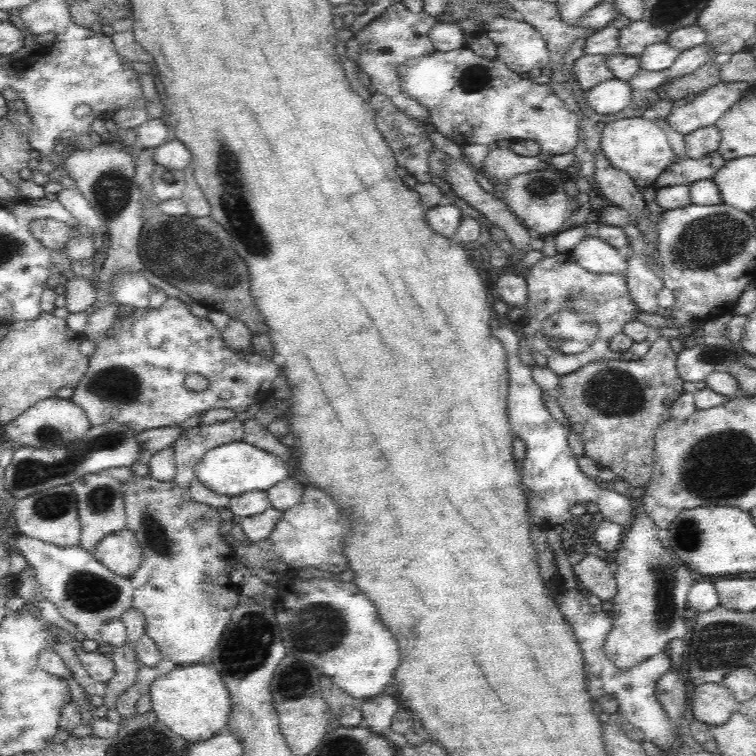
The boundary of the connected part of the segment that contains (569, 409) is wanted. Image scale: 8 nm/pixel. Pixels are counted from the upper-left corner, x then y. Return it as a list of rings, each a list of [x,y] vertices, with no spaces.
[[[660,336],[641,360],[594,360],[559,378],[557,401],[569,420],[571,430],[584,443],[584,455],[595,460],[599,468],[610,469],[627,484],[651,480],[655,432],[670,418],[670,408],[685,392],[682,377],[678,374],[678,356],[678,352],[671,348],[670,340]]]

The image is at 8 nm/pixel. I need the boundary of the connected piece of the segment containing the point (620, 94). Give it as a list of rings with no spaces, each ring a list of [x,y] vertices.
[[[606,80],[586,92],[586,104],[600,114],[616,114],[628,106],[632,91],[629,81]]]

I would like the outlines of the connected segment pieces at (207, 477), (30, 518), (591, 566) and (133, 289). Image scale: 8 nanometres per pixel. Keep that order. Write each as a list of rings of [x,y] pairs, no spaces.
[[[234,441],[230,444],[213,448],[205,452],[202,459],[196,464],[195,477],[219,495],[238,496],[249,490],[260,489],[267,491],[288,477],[288,466],[278,456],[274,456],[261,448],[256,448],[246,441]]]
[[[58,485],[48,491],[38,491],[32,495],[17,499],[11,512],[13,532],[22,532],[47,543],[60,547],[79,545],[80,527],[77,513],[77,500],[71,485]]]
[[[587,554],[573,565],[577,581],[600,600],[612,600],[616,596],[617,584],[615,572],[608,567],[603,558]]]
[[[138,272],[122,274],[112,282],[112,293],[120,304],[128,304],[139,309],[149,306],[152,284]]]

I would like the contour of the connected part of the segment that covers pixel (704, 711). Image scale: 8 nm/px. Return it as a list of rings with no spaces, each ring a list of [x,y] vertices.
[[[699,684],[690,694],[689,717],[707,725],[725,723],[738,704],[733,692],[724,684]]]

